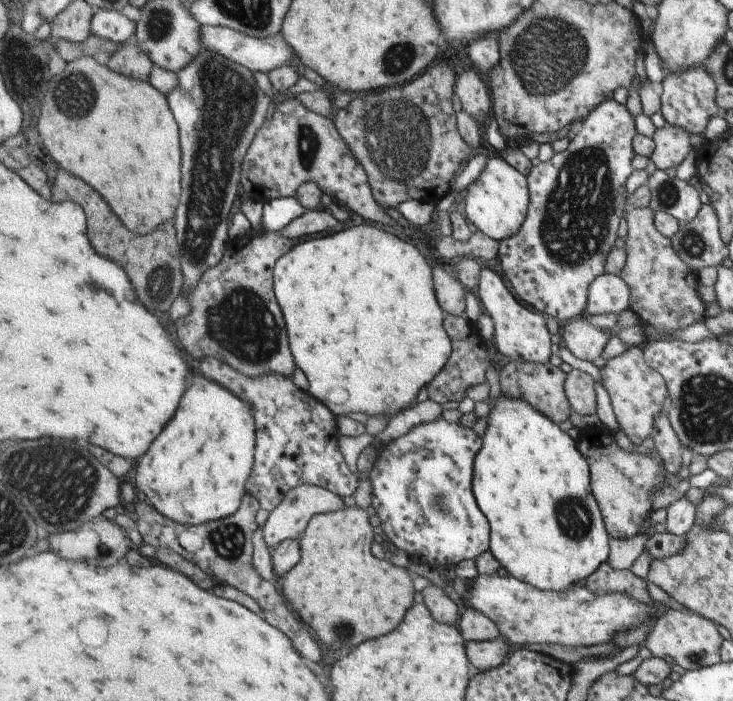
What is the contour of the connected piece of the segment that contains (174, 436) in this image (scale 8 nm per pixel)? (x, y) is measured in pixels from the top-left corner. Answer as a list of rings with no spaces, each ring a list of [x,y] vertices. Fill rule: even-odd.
[[[201,374],[189,386],[181,414],[169,422],[153,450],[138,460],[136,484],[147,500],[178,524],[198,526],[240,510],[255,469],[256,423],[252,409],[223,386]]]

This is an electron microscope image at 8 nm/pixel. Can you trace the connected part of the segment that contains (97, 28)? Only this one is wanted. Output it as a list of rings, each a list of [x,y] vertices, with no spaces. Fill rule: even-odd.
[[[98,9],[94,13],[91,30],[101,40],[122,44],[131,40],[133,34],[137,34],[138,26],[137,22],[129,20],[118,10]]]

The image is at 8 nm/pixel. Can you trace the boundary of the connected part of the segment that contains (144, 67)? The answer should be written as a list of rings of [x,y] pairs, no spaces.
[[[126,44],[121,46],[109,60],[108,67],[123,74],[127,78],[135,78],[135,80],[143,80],[149,82],[149,74],[153,68],[153,61],[148,54],[140,47],[139,44]]]

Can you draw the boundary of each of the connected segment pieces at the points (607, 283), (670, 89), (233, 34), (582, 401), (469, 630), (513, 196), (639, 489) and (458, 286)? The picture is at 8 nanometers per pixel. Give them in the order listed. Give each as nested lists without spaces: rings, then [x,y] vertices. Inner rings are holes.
[[[603,274],[592,283],[589,290],[586,314],[589,316],[620,312],[629,308],[632,290],[620,275]]]
[[[698,66],[687,68],[685,72],[666,76],[660,84],[662,91],[662,114],[666,124],[685,128],[691,134],[703,135],[707,120],[715,116],[716,105],[716,83],[705,67]]]
[[[203,26],[201,38],[203,38],[203,49],[219,52],[229,60],[249,67],[254,73],[259,71],[269,73],[273,69],[291,64],[297,58],[297,52],[285,40],[273,37],[255,38],[227,26]]]
[[[573,370],[568,373],[567,394],[575,412],[585,416],[597,412],[597,390],[591,374],[583,370]]]
[[[467,607],[466,612],[461,614],[459,630],[466,641],[491,641],[502,635],[491,618],[472,607]]]
[[[501,157],[488,159],[478,179],[465,191],[466,218],[487,237],[500,242],[513,237],[524,226],[531,198],[528,177],[508,160]]]
[[[588,427],[577,438],[580,452],[592,468],[593,493],[600,504],[604,522],[611,538],[629,540],[637,537],[643,522],[653,512],[657,490],[668,486],[665,462],[654,448],[650,451],[624,450],[607,427]]]
[[[441,265],[434,268],[433,275],[437,297],[445,313],[457,317],[465,316],[466,294],[468,293],[465,286],[457,278],[453,278]]]

